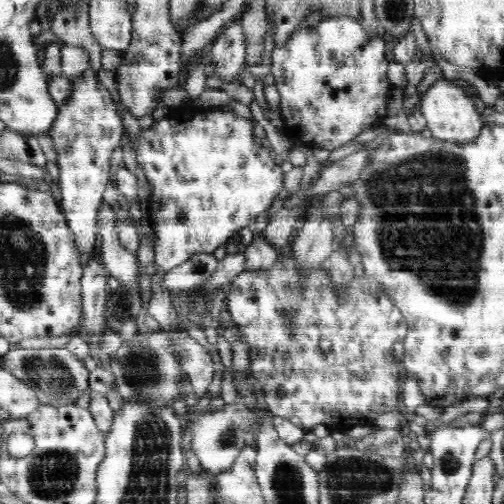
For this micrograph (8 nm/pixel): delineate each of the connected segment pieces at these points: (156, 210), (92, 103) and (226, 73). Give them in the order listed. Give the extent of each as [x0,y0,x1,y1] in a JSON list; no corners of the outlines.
[[131,108,284,272],[47,68,124,267],[210,18,246,82]]

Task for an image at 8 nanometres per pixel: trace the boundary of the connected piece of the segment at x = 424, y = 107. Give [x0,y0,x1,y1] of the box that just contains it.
[420,78,484,144]

